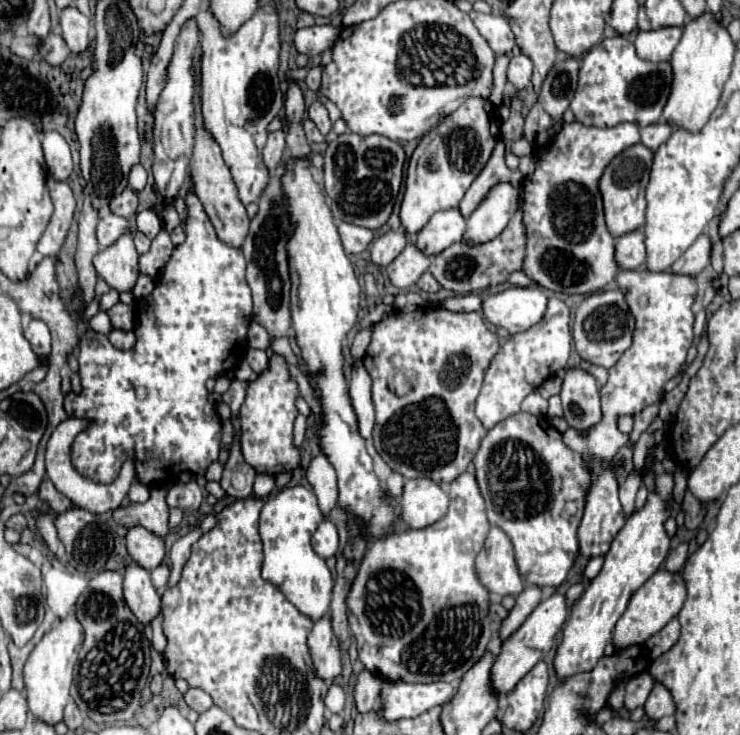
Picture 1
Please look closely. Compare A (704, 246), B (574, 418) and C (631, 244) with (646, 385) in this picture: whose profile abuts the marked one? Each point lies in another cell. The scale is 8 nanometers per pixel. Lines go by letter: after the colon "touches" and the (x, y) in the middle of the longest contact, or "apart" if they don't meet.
A: touches (681, 274)
B: touches (598, 422)
C: touches (631, 269)

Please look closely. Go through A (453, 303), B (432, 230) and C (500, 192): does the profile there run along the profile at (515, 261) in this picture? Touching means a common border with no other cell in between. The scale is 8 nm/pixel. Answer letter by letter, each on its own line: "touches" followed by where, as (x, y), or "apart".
A: touches (471, 292)
B: touches (446, 248)
C: touches (492, 238)

